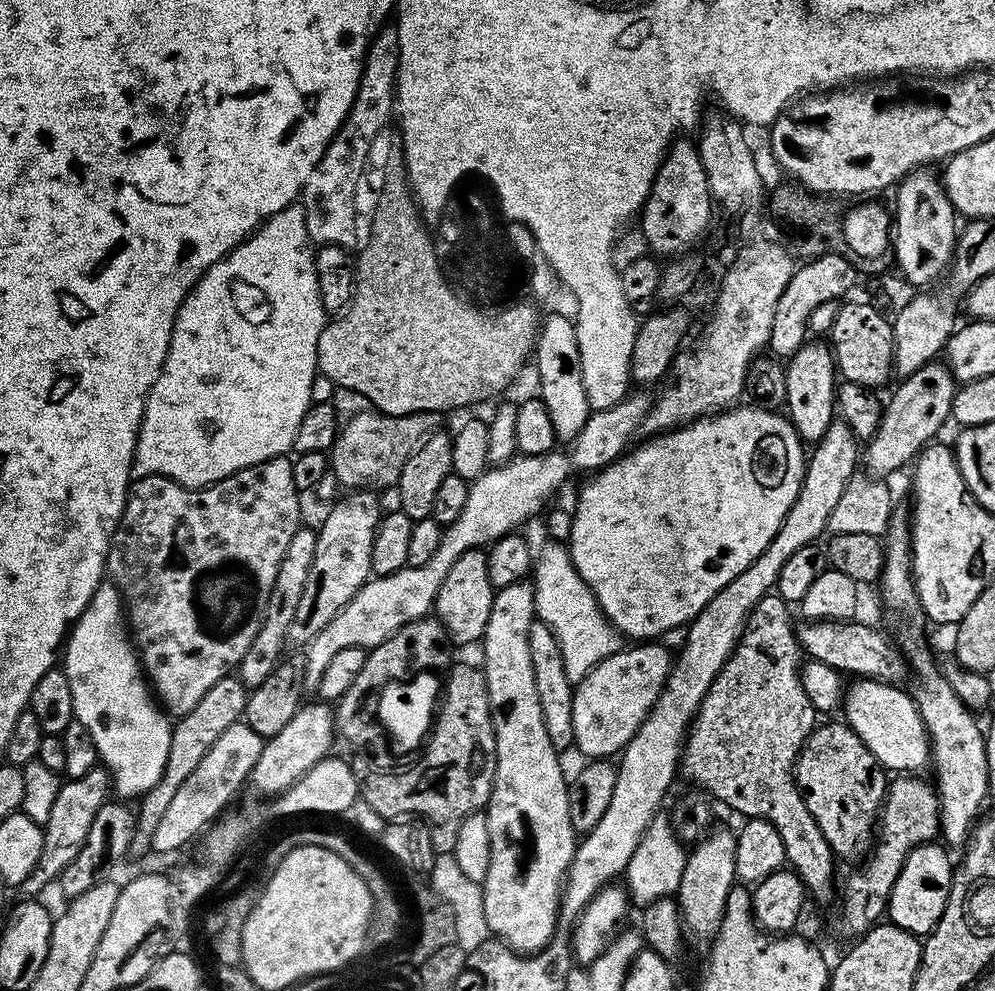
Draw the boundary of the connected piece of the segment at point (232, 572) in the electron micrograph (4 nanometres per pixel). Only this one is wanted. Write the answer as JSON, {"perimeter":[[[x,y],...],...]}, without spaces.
{"perimeter":[[[287,455],[275,456],[266,462],[246,466],[218,482],[207,484],[205,488],[184,488],[172,480],[167,480],[165,476],[141,476],[133,479],[122,510],[122,518],[114,530],[108,547],[106,576],[115,584],[121,600],[124,601],[126,623],[134,637],[134,644],[138,649],[140,663],[147,679],[159,703],[173,717],[179,718],[194,710],[194,706],[198,706],[199,700],[202,699],[202,694],[206,694],[206,690],[210,690],[210,686],[214,686],[218,678],[229,675],[242,662],[246,650],[250,650],[250,642],[258,638],[258,630],[262,630],[262,622],[266,618],[266,606],[274,590],[274,578],[278,578],[278,566],[282,566],[282,558],[286,554],[286,546],[290,546],[290,538],[294,538],[294,534],[302,526],[300,500],[302,494],[294,486],[292,460]]]}

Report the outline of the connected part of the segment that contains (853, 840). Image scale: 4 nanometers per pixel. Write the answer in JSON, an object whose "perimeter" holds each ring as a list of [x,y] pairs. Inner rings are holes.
{"perimeter":[[[821,723],[812,729],[808,741],[800,747],[794,775],[796,785],[804,796],[806,810],[814,814],[814,822],[818,822],[822,834],[826,834],[833,853],[841,859],[863,857],[873,839],[890,776],[874,758],[874,754],[870,754],[862,738],[858,738],[858,734],[854,734],[847,723],[839,723]]]}

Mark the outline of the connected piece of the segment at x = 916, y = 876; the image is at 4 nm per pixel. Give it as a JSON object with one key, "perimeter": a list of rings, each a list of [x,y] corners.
{"perimeter":[[[940,842],[919,844],[906,858],[888,895],[887,919],[917,938],[927,936],[935,928],[938,918],[942,918],[942,910],[946,910],[954,871],[954,860],[948,857],[947,851],[949,849]]]}

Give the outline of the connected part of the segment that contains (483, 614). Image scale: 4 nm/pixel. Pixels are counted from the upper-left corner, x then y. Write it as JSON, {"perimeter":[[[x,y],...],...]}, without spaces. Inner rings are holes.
{"perimeter":[[[479,548],[466,550],[450,566],[446,578],[442,578],[442,586],[438,586],[434,616],[440,621],[441,626],[448,632],[448,637],[453,645],[472,644],[483,641],[486,622],[490,618],[490,606],[496,597],[490,582],[487,551]]]}

